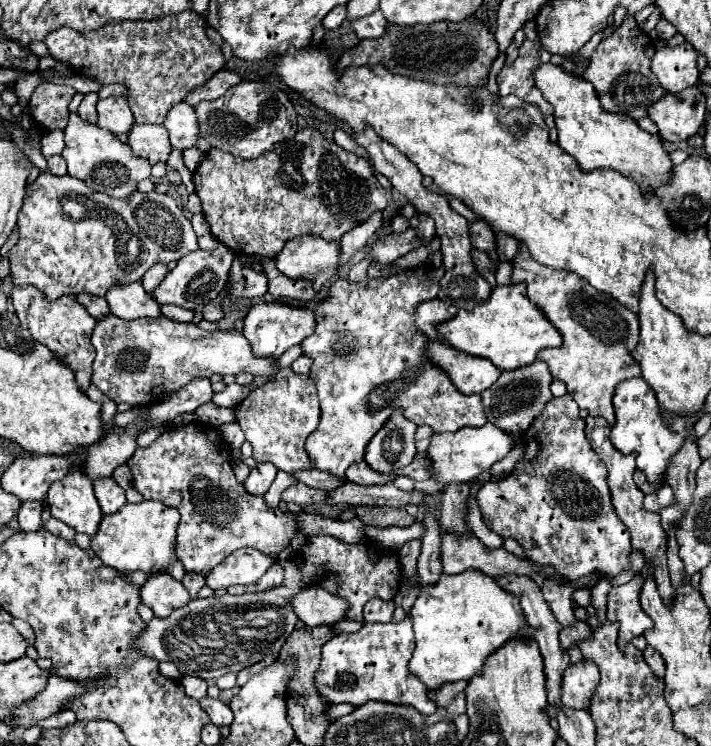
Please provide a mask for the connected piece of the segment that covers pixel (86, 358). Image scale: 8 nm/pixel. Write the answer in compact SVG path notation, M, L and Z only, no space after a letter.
M22 285L22 287L12 287L12 303L16 309L16 315L20 319L20 325L32 333L32 337L40 343L44 343L72 373L76 375L76 383L80 391L88 391L92 383L92 361L94 361L94 347L90 345L90 337L96 325L96 319L88 315L80 303L76 303L74 297L62 295L56 301L48 301L44 293L36 291L36 287Z

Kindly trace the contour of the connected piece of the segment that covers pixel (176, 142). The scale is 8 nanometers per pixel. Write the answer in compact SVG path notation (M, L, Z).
M178 103L174 105L164 123L162 123L168 131L170 143L174 149L188 149L194 147L198 141L198 121L196 121L196 113L194 107L188 103Z

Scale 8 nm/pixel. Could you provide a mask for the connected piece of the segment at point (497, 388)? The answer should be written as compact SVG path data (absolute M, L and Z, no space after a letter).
M534 361L532 365L516 371L504 371L498 381L480 395L488 421L510 435L522 435L524 429L530 427L532 419L536 419L536 415L542 411L544 403L552 397L550 381L552 375L544 361Z

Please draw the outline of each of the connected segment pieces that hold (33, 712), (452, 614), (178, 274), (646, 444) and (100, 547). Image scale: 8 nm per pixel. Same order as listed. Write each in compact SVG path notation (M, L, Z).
M50 675L46 689L40 695L36 695L36 699L18 707L14 711L14 715L16 715L14 719L18 725L30 725L38 719L44 719L44 717L50 717L50 715L62 711L70 699L82 695L84 691L86 691L86 687L76 681Z
M464 571L458 575L442 573L434 585L424 585L418 591L418 597L410 609L416 649L408 663L408 671L416 675L428 689L436 691L444 683L452 681L470 681L476 673L480 673L484 659L502 647L512 637L530 637L532 629L524 619L524 611L520 607L520 599L508 591L504 591L496 579L488 577L482 571Z
M222 243L212 249L212 251L194 251L192 255L186 255L184 259L178 261L178 265L166 275L166 279L152 291L152 297L156 303L166 305L180 305L184 309L198 309L198 305L202 307L204 303L210 303L212 299L216 299L224 287L224 283L228 281L228 271L232 267L232 259L234 253L228 251L228 247L224 247Z
M632 377L622 381L616 387L614 393L614 409L616 409L616 423L612 427L610 433L610 441L612 445L622 451L624 455L636 453L636 467L640 471L644 471L644 475L648 477L648 481L652 479L660 479L664 481L664 473L666 467L670 463L670 457L674 455L676 449L680 449L680 443L684 441L684 429L678 425L668 425L662 415L660 415L660 407L656 403L656 395L654 391L642 381L642 377Z
M160 501L126 503L112 515L104 515L96 535L92 537L92 551L100 555L102 563L118 571L166 571L176 561L176 527L180 515L176 509L164 507Z

